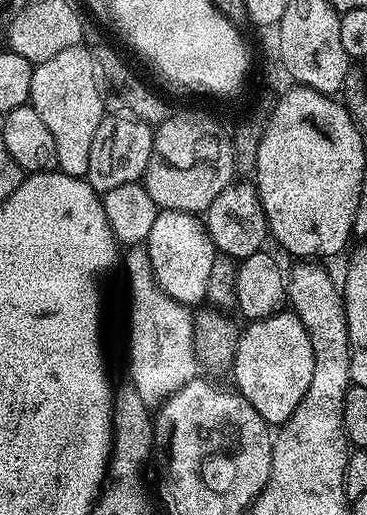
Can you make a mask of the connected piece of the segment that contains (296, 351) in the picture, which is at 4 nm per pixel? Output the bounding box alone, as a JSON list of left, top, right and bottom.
[233,312,314,428]

